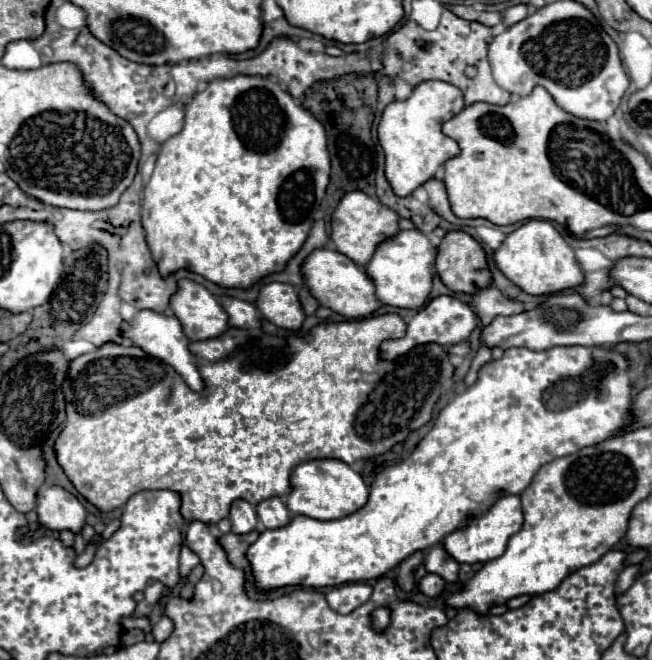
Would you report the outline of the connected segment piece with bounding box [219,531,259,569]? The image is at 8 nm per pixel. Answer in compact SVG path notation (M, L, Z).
M251 531L251 533L245 533L245 535L235 535L235 533L219 535L219 545L227 553L227 559L233 567L245 569L249 565L247 559L245 559L245 551L257 539L257 535L259 535L257 531Z

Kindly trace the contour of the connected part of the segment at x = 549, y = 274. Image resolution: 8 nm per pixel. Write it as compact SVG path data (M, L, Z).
M525 221L517 231L507 235L507 239L501 243L493 257L505 277L529 295L553 295L565 289L575 289L585 283L585 275L575 259L575 251L567 245L567 241L549 221Z

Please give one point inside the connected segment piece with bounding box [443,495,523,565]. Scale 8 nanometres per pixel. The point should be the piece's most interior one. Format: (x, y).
(486, 538)

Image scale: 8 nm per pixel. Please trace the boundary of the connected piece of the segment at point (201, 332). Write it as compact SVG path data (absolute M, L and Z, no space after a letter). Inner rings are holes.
M189 279L179 281L179 291L171 297L171 307L191 341L217 339L229 329L227 313L219 301L203 285Z

